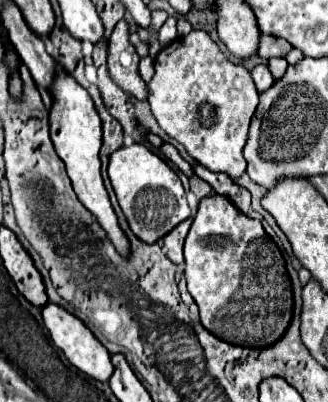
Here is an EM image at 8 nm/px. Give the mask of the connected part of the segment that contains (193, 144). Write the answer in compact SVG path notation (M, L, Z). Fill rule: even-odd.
M191 30L185 38L179 38L161 50L155 58L155 76L147 84L147 88L147 102L151 104L151 112L157 118L159 126L173 140L185 146L191 158L195 158L207 170L225 172L231 178L239 178L245 172L245 158L241 152L247 140L251 116L259 102L259 92L251 80L249 70L245 70L241 64L229 62L205 30Z

